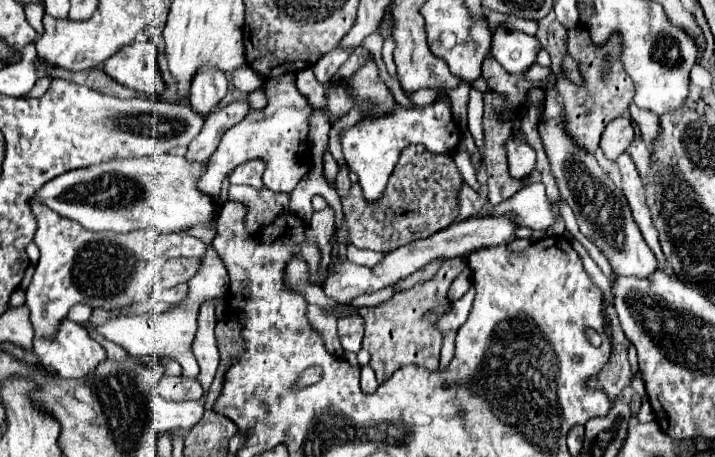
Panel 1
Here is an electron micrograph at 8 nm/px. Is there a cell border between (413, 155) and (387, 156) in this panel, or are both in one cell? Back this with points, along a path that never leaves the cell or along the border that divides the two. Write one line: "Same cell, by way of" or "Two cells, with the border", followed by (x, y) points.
Two cells, with the border (382, 196), (388, 185), (388, 180), (400, 159), (401, 153), (409, 145), (423, 144), (432, 154), (453, 154)

